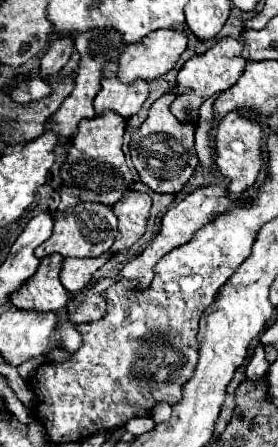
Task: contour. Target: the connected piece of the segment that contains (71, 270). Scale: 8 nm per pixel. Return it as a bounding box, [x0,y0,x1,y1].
[60,248,116,292]

